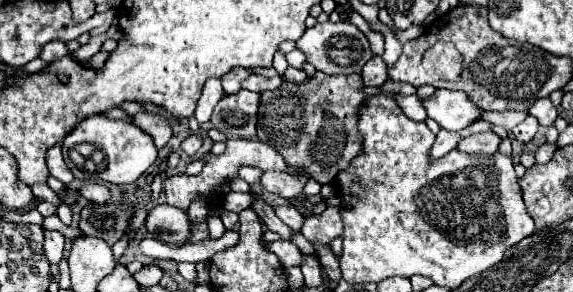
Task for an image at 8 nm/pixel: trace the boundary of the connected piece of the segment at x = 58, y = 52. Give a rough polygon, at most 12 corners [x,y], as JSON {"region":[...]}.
{"region":[[54,40],[42,48],[40,60],[54,62],[66,56],[64,42]]}

